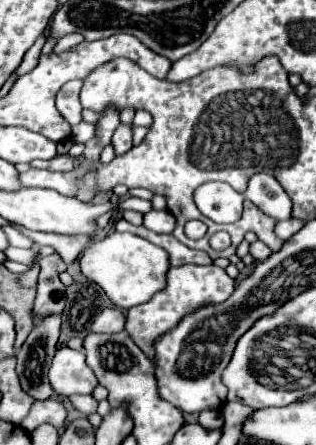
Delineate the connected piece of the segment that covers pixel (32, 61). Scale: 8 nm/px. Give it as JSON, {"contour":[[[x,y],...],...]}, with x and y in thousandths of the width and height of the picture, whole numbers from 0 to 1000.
{"contour":[[[133,76],[127,85],[114,85],[114,94],[101,99],[101,108],[76,121],[70,144],[63,144],[63,148],[57,148],[57,157],[51,157],[51,175],[63,175],[63,171],[89,166],[89,162],[120,144],[120,126],[127,126],[127,112],[133,112],[139,94],[146,94],[146,76]]]}

